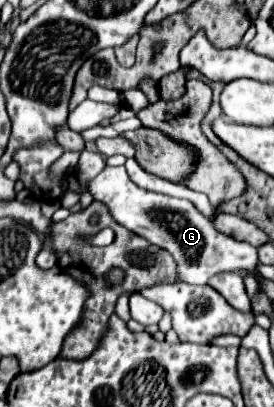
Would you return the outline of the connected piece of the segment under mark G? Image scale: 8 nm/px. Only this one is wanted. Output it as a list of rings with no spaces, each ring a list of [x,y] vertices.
[[[106,166],[98,174],[98,178],[88,184],[88,190],[92,192],[94,200],[100,200],[108,206],[110,214],[118,224],[168,250],[174,256],[174,260],[178,262],[178,282],[206,284],[214,274],[224,270],[256,270],[258,250],[252,244],[238,242],[218,232],[212,222],[194,208],[192,202],[136,186],[128,178],[124,166]]]

